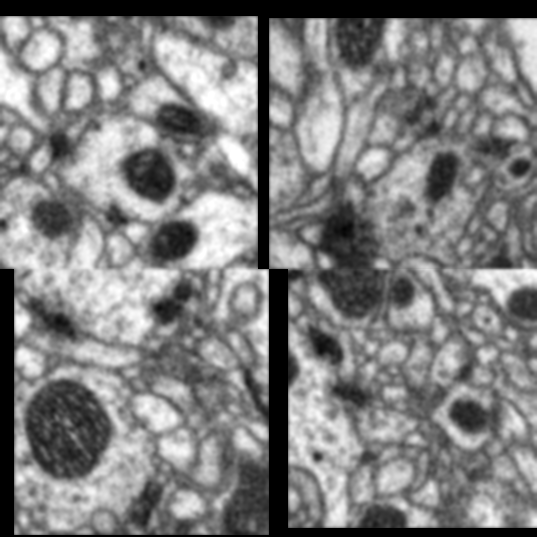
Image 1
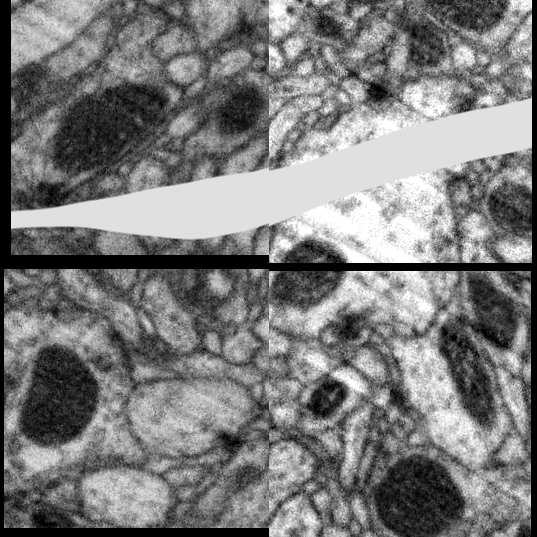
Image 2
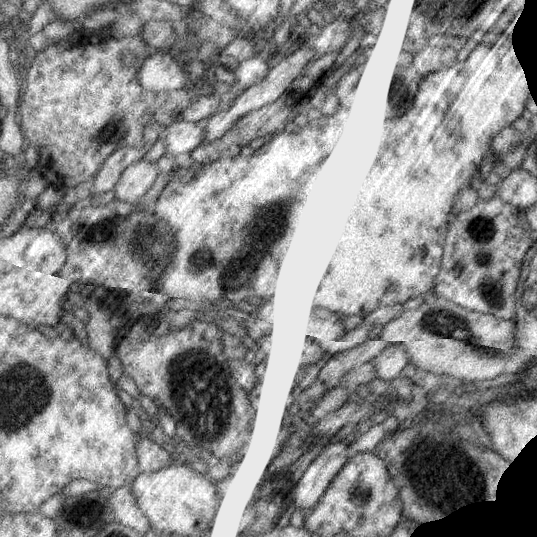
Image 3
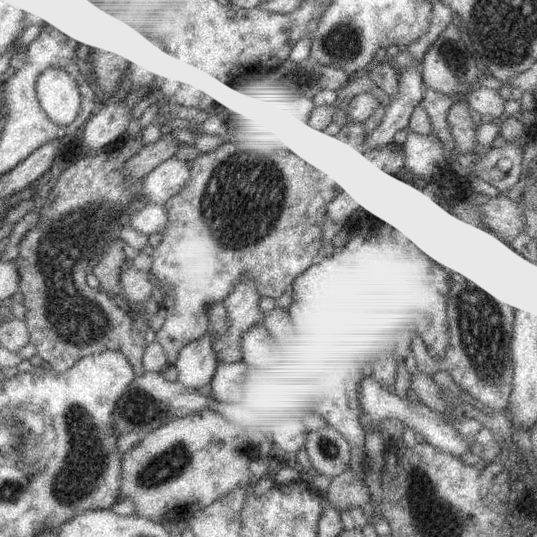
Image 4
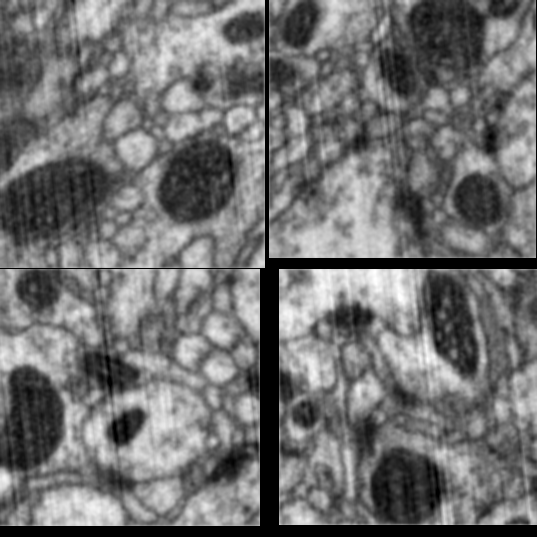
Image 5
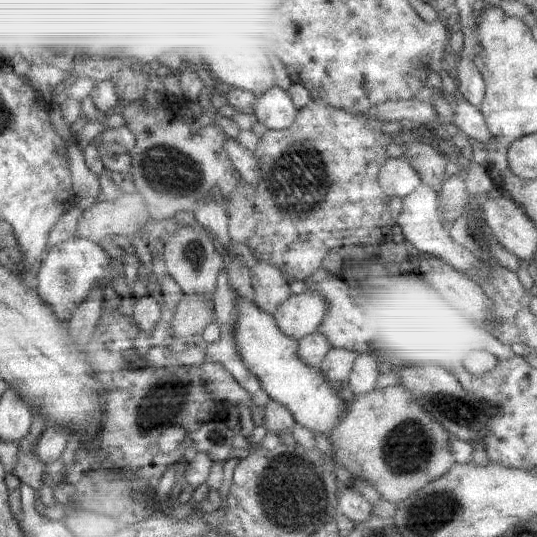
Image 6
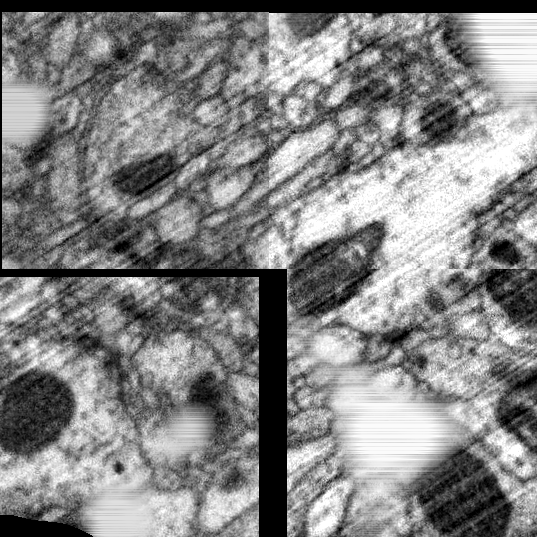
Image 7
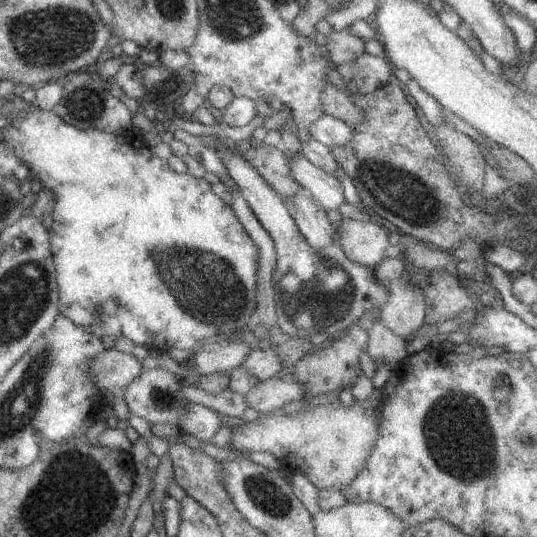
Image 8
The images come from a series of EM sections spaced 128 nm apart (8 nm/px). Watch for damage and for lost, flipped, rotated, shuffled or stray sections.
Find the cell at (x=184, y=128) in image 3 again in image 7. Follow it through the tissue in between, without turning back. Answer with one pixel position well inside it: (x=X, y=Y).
(x=226, y=188)

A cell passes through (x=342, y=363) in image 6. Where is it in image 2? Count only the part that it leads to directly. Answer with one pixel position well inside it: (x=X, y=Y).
(x=240, y=345)

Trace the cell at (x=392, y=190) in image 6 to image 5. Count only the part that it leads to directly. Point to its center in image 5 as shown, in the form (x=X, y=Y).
(x=138, y=150)

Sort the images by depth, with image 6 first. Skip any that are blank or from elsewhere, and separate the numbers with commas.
6, 1, 4, 5, 2, 8, 7, 3

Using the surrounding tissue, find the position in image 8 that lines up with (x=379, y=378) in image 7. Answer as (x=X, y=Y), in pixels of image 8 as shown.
(x=151, y=391)

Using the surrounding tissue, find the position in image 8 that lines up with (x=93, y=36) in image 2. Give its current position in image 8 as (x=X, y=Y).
(x=438, y=112)

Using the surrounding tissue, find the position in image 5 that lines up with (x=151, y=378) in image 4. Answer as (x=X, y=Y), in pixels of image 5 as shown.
(x=98, y=343)

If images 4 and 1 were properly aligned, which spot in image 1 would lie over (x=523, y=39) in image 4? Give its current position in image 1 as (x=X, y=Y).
(x=334, y=295)

